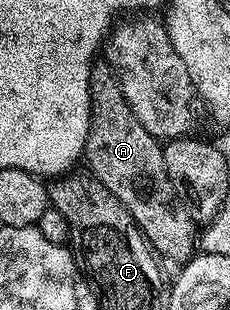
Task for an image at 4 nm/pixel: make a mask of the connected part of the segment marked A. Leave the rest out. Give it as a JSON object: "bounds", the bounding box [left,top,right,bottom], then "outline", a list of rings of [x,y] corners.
{"bounds":[85,64,197,263],"outline":[[[96,64],[91,71],[91,122],[89,123],[89,135],[85,150],[85,165],[89,168],[90,176],[96,177],[102,185],[129,211],[129,215],[135,221],[148,245],[156,254],[164,253],[167,257],[183,263],[196,252],[197,249],[197,225],[187,214],[187,208],[179,202],[179,196],[173,191],[173,183],[169,183],[169,175],[165,171],[165,159],[163,158],[163,145],[160,138],[149,135],[145,127],[133,115],[129,103],[123,94],[123,88],[115,70],[110,64]]]}

